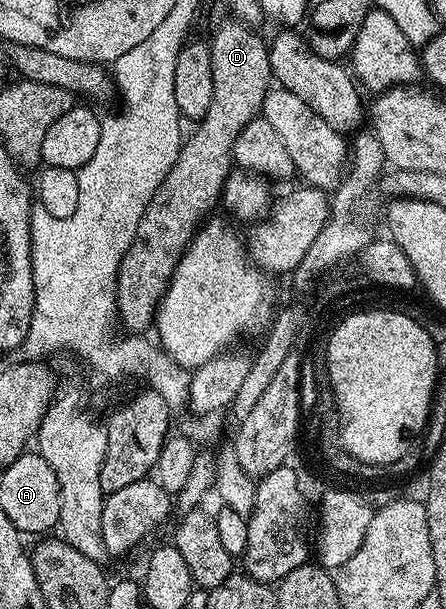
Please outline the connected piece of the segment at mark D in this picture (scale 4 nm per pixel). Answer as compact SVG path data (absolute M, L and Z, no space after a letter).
M236 17L221 19L213 31L213 40L208 40L209 56L211 57L211 105L207 113L196 124L197 132L186 138L181 144L181 151L177 154L175 165L171 173L155 189L143 217L139 221L139 229L133 244L127 249L117 273L117 313L120 322L125 322L124 330L129 333L145 333L154 326L157 306L169 287L169 279L185 252L185 246L193 237L199 224L210 214L213 206L218 206L225 190L225 182L229 172L234 170L233 143L239 137L240 131L253 118L261 115L261 106L265 95L271 90L274 82L273 70L269 64L269 48L266 40L256 35L254 28L248 23L242 23Z

